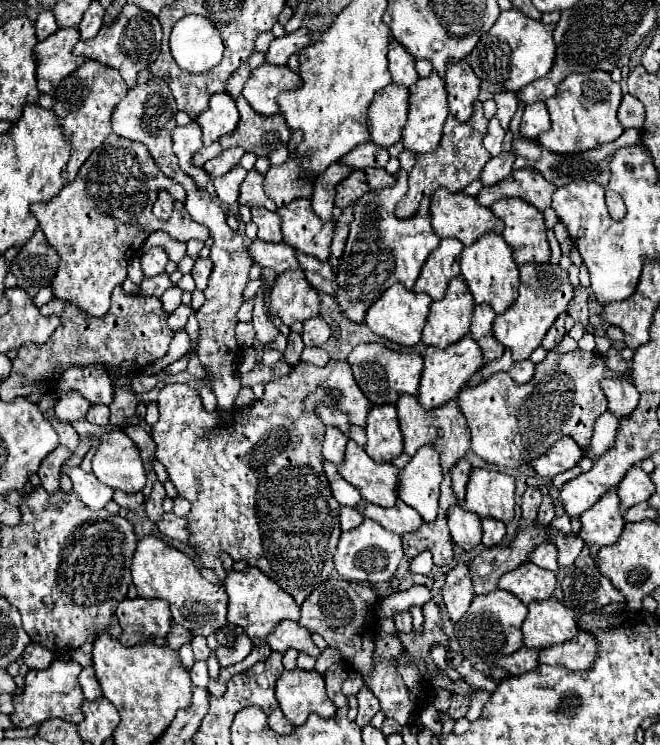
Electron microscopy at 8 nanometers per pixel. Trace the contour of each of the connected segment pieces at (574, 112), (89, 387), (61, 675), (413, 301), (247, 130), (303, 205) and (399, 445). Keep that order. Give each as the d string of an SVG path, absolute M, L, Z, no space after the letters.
M593 70L585 74L571 74L561 80L557 94L545 104L551 116L551 128L539 134L539 144L551 152L575 154L595 148L597 144L613 142L623 134L623 126L617 120L617 108L621 102L621 86L611 80L609 72Z
M87 366L87 368L67 368L57 382L57 396L67 394L69 390L77 390L83 398L91 404L105 404L113 402L113 384L105 368Z
M53 660L51 666L47 670L29 670L25 676L25 688L23 694L19 696L19 700L15 700L13 696L13 714L9 716L13 726L17 728L29 728L33 724L41 724L49 718L61 718L73 724L79 724L83 720L83 712L81 712L81 704L83 704L83 692L79 688L77 676L81 672L81 666L77 662L61 662L61 660Z
M395 284L367 310L365 324L381 338L387 338L387 340L401 344L401 346L415 346L421 340L421 330L425 326L431 302L433 302L431 296L417 294L413 290L403 288L401 284Z
M239 96L235 102L241 118L231 134L219 138L223 150L239 146L245 152L253 152L255 156L269 156L275 148L289 142L291 130L287 128L283 116L255 114L243 96Z
M309 198L291 200L287 206L277 208L277 212L283 222L283 242L293 246L295 250L315 256L321 262L331 256L329 246L335 232L335 220L319 220L319 216L315 216L311 208Z
M395 404L373 406L367 418L365 450L375 462L391 462L403 452L403 436L399 430Z

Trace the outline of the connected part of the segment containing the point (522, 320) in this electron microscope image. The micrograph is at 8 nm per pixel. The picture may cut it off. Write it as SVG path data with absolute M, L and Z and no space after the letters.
M523 264L519 266L519 272L521 272L521 286L519 286L517 302L505 314L493 320L493 336L507 350L511 350L515 362L527 360L531 352L541 346L543 336L557 320L557 316L567 310L567 304L573 298L573 286L569 284L567 270L561 270L559 266Z

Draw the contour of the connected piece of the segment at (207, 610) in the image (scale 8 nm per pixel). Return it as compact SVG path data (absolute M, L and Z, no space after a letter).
M145 536L139 540L133 564L131 564L133 584L141 598L163 598L171 606L175 624L183 624L193 636L207 637L227 626L227 592L221 584L207 582L197 566L179 550L167 546L155 536Z

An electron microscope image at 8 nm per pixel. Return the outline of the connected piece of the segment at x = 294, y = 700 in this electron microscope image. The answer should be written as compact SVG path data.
M291 670L277 680L277 702L293 726L301 726L309 714L331 718L337 708L325 694L325 682L319 672Z

